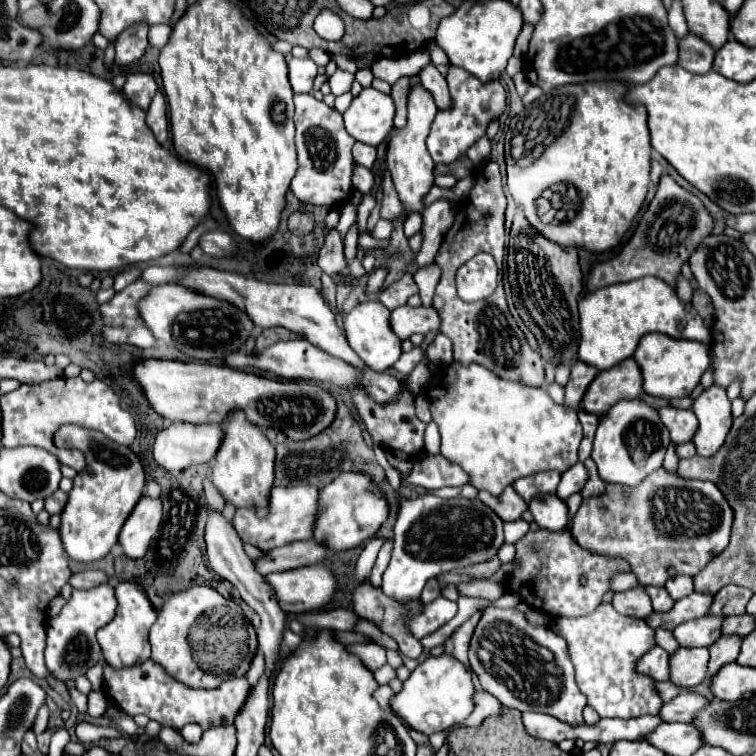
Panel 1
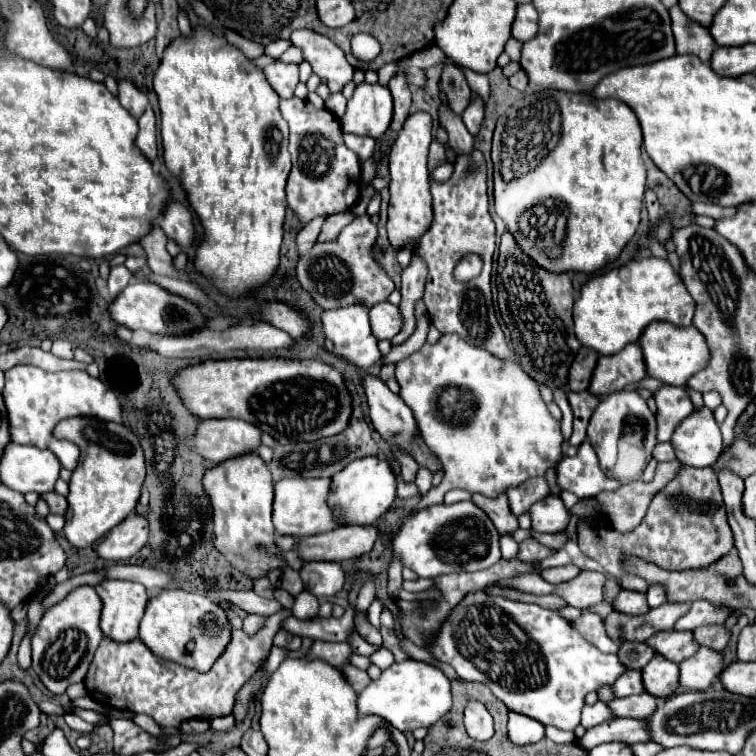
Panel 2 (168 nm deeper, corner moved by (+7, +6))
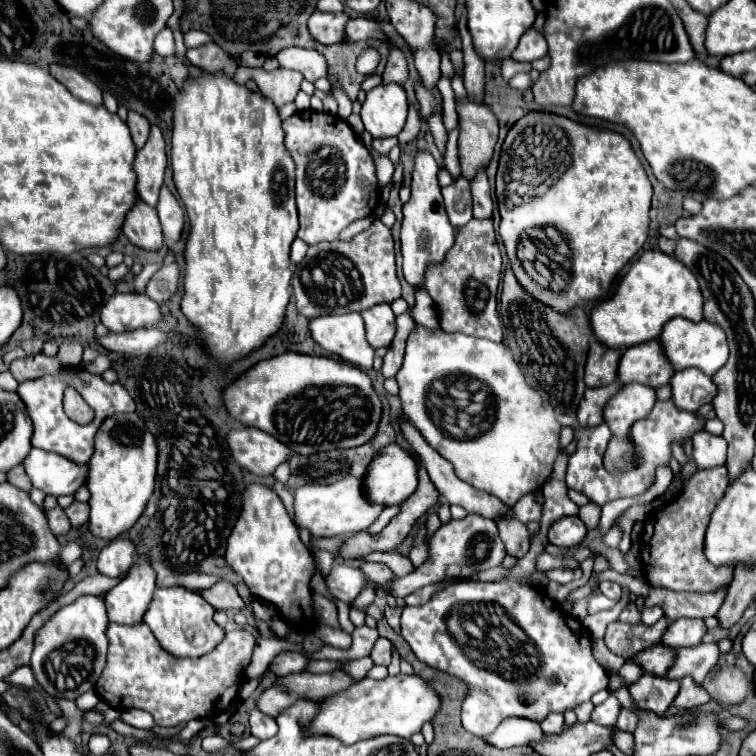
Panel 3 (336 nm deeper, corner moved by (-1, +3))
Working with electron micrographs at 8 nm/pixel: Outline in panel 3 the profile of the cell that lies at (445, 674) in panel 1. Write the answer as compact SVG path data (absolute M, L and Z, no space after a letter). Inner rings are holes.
M396 674L386 676L384 680L362 678L348 692L340 692L340 696L328 696L322 702L318 716L312 720L308 732L336 736L344 744L354 744L358 740L380 734L410 738L412 734L420 732L426 722L434 720L440 704L440 694L418 674Z

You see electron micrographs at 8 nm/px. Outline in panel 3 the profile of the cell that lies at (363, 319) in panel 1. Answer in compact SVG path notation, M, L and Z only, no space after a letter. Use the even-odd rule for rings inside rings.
M360 312L342 316L318 316L310 320L312 338L330 354L362 370L372 370L374 348L366 340L364 320Z

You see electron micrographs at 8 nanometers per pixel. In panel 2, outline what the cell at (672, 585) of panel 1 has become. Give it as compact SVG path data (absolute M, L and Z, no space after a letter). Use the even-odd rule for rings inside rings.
M652 585L650 589L648 589L648 607L650 609L654 609L654 607L660 607L662 603L666 601L666 591L658 585Z

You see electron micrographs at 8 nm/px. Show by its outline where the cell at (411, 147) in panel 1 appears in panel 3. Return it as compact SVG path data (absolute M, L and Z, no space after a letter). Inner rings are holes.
M418 150L414 156L414 172L412 172L412 194L410 200L402 206L404 220L400 228L400 250L402 250L402 272L404 278L412 286L420 286L424 280L424 268L430 262L440 262L444 260L444 252L452 246L454 240L454 226L448 220L444 200L440 194L440 184L438 184L438 164L434 156L428 150Z

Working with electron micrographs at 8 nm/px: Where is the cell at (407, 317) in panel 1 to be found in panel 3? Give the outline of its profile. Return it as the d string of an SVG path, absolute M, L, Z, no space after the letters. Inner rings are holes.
M378 304L374 308L368 308L362 312L362 316L366 324L366 340L372 344L372 348L390 346L396 332L396 316L390 304Z

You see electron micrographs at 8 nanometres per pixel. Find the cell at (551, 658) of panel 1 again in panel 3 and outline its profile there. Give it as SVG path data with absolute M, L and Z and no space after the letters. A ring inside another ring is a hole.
M562 448L554 470L546 484L542 486L544 508L540 520L540 532L534 534L530 552L518 560L512 568L510 576L500 582L460 582L452 584L440 592L436 592L422 606L406 606L402 612L402 636L410 644L412 652L418 660L426 662L432 668L448 672L452 676L460 676L460 680L470 684L470 694L462 704L462 724L468 732L478 738L484 738L496 730L500 720L506 716L520 716L542 722L550 712L564 714L566 710L574 710L582 702L588 702L596 692L608 686L606 668L592 654L592 638L584 630L584 626L570 618L566 612L556 608L558 604L550 600L546 594L538 592L530 584L522 584L516 578L530 578L534 572L534 562L544 546L548 544L546 532L550 524L562 516L572 516L578 512L578 506L568 498L568 488L564 482L566 464L570 454Z

